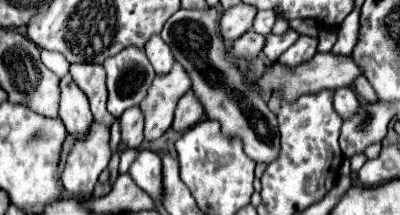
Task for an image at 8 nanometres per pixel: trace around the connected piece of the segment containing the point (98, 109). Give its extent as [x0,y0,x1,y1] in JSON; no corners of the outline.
[70,64,114,124]

